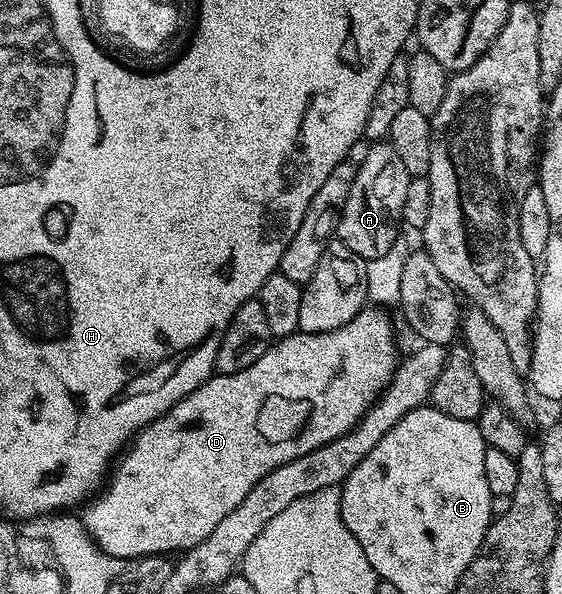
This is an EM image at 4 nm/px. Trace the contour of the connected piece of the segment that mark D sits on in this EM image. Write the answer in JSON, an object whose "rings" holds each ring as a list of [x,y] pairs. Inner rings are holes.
{"rings":[[[364,307],[344,327],[336,327],[336,331],[327,333],[293,333],[291,337],[283,337],[275,340],[252,367],[244,367],[244,371],[235,373],[220,373],[211,376],[196,391],[192,391],[180,403],[176,403],[163,417],[145,425],[138,434],[127,444],[124,452],[117,458],[104,488],[93,499],[85,502],[80,513],[80,522],[83,529],[90,534],[95,545],[105,551],[109,557],[119,559],[141,559],[155,555],[174,555],[179,551],[185,551],[196,547],[196,543],[204,543],[212,531],[216,531],[217,525],[224,520],[224,515],[236,511],[244,500],[244,495],[268,475],[268,471],[276,471],[284,463],[292,463],[292,459],[300,459],[300,455],[308,455],[308,451],[316,451],[324,443],[332,443],[345,433],[351,433],[356,423],[370,410],[371,405],[386,391],[386,386],[394,378],[394,372],[398,370],[400,356],[398,357],[398,345],[394,342],[394,329],[390,321],[385,317],[383,310],[378,307]]]}

